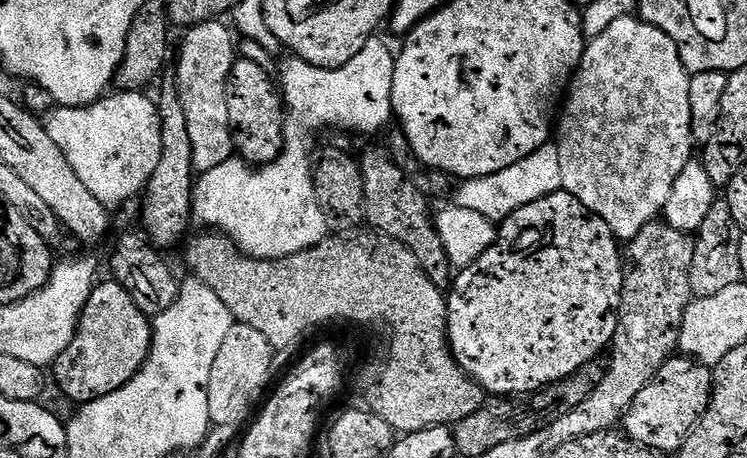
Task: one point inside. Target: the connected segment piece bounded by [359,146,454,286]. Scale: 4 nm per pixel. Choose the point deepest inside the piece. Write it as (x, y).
(392, 203)

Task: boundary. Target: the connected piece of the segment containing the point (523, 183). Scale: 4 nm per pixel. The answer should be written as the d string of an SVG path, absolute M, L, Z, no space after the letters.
M554 158L540 159L514 162L514 166L506 170L498 170L498 174L463 181L454 192L455 207L478 210L478 214L499 222L514 214L514 210L522 210L522 206L530 206L530 202L538 202L538 198L546 198L550 194L561 191L562 170L558 162Z

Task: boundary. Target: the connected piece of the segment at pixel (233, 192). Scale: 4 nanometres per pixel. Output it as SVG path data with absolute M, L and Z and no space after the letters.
M375 36L367 40L366 45L350 60L346 65L338 68L320 68L308 63L300 57L287 57L287 61L280 68L280 76L278 72L278 84L281 89L281 95L284 97L285 107L287 112L284 119L284 150L274 161L273 164L266 164L263 166L249 166L239 158L227 160L222 166L216 166L213 170L201 173L195 184L193 185L192 195L192 211L195 223L203 226L208 230L215 230L223 232L224 235L229 236L236 244L237 248L246 256L251 256L254 260L277 260L278 258L286 258L290 254L298 254L302 250L309 249L316 246L318 242L322 242L325 237L330 234L328 223L325 220L325 215L322 214L320 203L317 200L315 173L314 173L314 156L312 154L316 146L316 136L319 130L324 128L340 128L342 130L352 130L362 134L372 134L381 132L391 123L394 113L392 110L392 94L393 94L393 80L394 80L394 66L396 65L395 53L391 52L389 46L381 39L380 36Z

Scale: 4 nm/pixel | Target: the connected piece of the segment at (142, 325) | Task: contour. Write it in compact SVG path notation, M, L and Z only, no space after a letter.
M108 278L106 282L97 283L93 288L90 298L80 315L80 321L76 327L74 338L62 354L50 366L50 376L56 379L60 392L68 400L73 400L73 405L89 404L98 398L106 398L106 394L114 394L114 390L122 390L126 382L134 378L142 370L142 366L148 361L148 355L152 349L152 320L126 294L126 290L115 280Z

